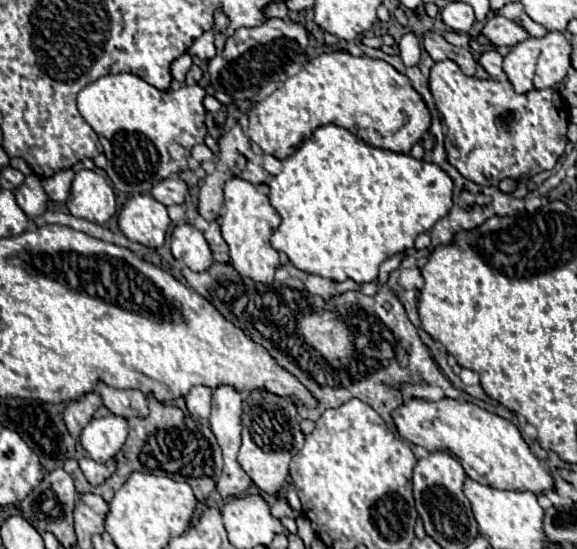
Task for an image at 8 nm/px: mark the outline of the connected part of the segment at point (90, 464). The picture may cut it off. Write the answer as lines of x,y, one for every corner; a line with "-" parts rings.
81,458
79,460
79,468
83,470
87,482
91,486
99,486
103,484
109,476
113,476
113,460
111,460
111,466
107,464
99,464
99,462
93,462
91,458

